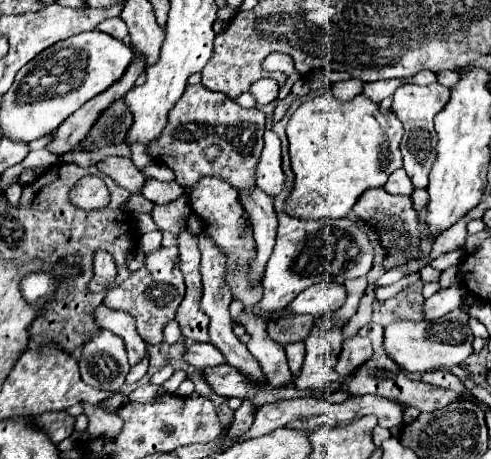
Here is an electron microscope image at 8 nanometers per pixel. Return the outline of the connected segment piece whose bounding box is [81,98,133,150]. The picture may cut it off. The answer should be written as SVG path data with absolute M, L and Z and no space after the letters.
M119 98L101 112L101 116L95 120L91 130L83 138L81 146L85 150L97 150L111 144L125 144L131 124L133 124L133 114L127 108L125 100Z

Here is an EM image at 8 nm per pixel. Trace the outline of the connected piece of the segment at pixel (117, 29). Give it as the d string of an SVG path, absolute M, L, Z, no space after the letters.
M109 18L109 20L101 22L101 24L99 24L95 30L105 32L105 34L109 34L109 36L117 38L117 40L127 38L127 26L125 26L125 22L123 22L121 18Z

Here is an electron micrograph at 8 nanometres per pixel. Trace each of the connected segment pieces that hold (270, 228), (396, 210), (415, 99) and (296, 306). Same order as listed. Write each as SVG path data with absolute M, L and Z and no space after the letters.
M251 188L249 192L239 194L241 206L251 216L253 224L253 236L257 242L257 256L253 262L253 280L261 280L265 272L265 264L273 252L275 246L275 234L277 234L277 216L273 210L273 198L265 194L261 188Z
M371 188L363 192L363 196L357 200L353 214L371 224L377 234L381 236L383 248L387 250L387 260L385 268L395 268L401 264L407 264L411 258L417 258L421 254L419 250L419 222L417 222L417 212L413 208L411 196L391 196L383 188Z
M437 82L429 86L405 84L405 86L399 86L397 92L393 94L393 110L405 130L403 140L399 144L401 156L403 156L403 168L411 178L411 182L415 184L415 188L427 188L427 174L435 160L435 146L437 146L437 132L433 128L433 118L449 102L449 94L451 92Z
M323 280L319 284L313 284L311 288L303 290L287 306L287 310L291 314L311 314L313 318L321 318L323 314L339 310L345 304L345 298L347 298L347 292L345 292L343 284Z

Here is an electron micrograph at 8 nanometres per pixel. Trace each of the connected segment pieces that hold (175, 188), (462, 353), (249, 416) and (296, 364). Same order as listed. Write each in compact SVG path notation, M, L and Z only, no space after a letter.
M145 180L143 188L141 188L141 194L143 194L147 200L151 200L153 204L163 206L163 204L169 204L169 202L177 200L177 198L183 194L183 190L181 190L181 186L179 186L177 182Z
M463 296L461 306L443 316L443 320L397 320L385 328L385 352L395 360L401 368L407 372L429 372L439 368L451 368L455 364L461 364L465 358L473 352L473 334L469 330L469 314L463 312L463 306L467 304L467 296Z
M245 398L243 404L235 410L235 420L227 436L241 436L243 432L247 432L247 428L251 428L253 420L255 420L255 404L249 398Z
M303 342L287 344L287 346L285 346L285 352L287 352L289 368L291 368L293 376L297 376L297 374L301 372L301 364L303 364L303 360L305 360L305 344L303 344Z

